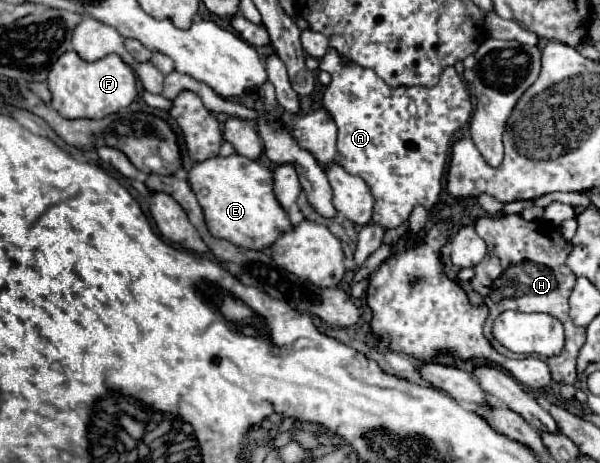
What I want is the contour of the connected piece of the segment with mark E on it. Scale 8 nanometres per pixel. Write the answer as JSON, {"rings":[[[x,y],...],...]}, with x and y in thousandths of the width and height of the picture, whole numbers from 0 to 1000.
{"rings":[[[362,335],[325,352],[312,387],[338,451],[348,503],[362,516],[385,521],[405,538],[438,538],[485,495],[478,460],[455,421],[452,369],[432,356],[432,348],[418,348],[405,335]]]}

